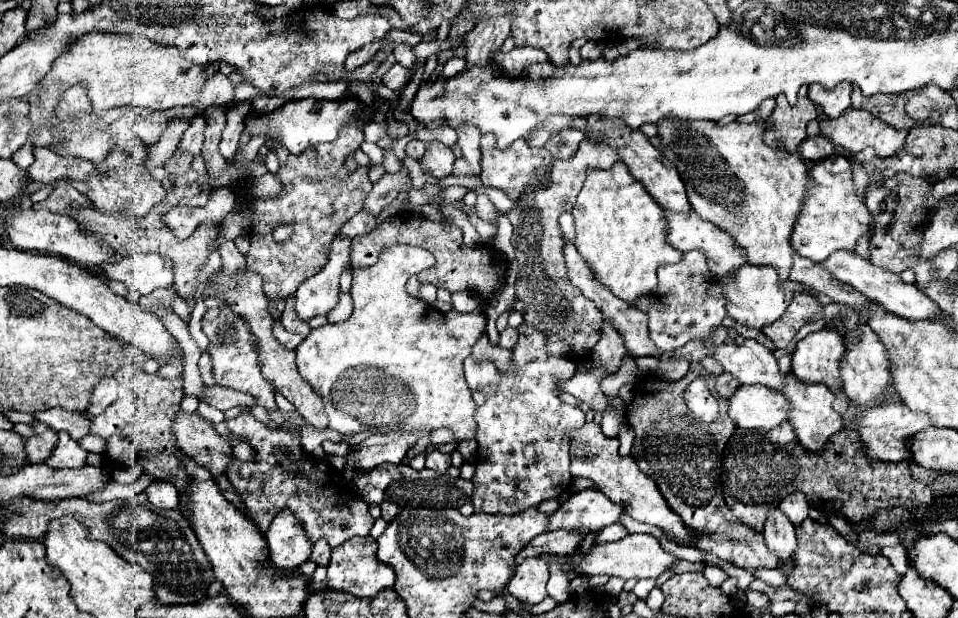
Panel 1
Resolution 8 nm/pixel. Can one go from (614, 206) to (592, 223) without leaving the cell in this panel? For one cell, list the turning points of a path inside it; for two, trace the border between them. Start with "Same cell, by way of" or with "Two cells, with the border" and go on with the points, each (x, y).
Same cell, by way of (602, 213)

